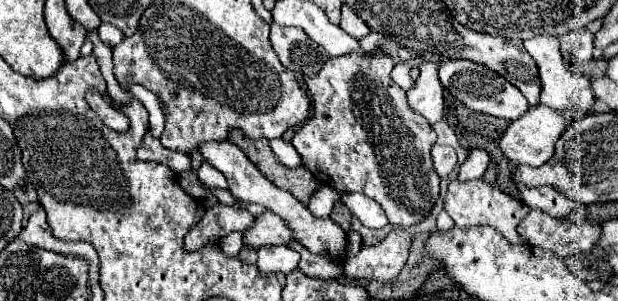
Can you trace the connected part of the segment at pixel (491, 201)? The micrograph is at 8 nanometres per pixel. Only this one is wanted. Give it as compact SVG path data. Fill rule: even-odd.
M458 180L450 182L448 194L444 200L444 208L452 216L456 226L462 230L470 228L470 226L494 226L508 242L524 244L524 238L520 238L520 234L516 232L516 226L530 208L524 202L514 200L512 196L504 194L502 190L498 190L490 184L462 184Z

